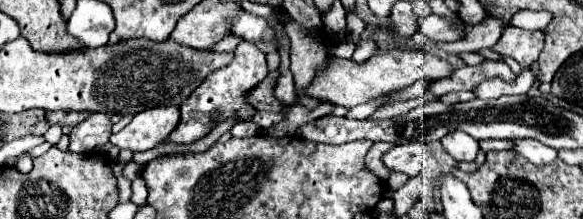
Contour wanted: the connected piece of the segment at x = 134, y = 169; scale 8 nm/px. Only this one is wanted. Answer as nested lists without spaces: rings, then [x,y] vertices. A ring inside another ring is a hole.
[[[127,163],[125,167],[123,167],[123,177],[125,179],[129,179],[129,181],[133,181],[133,179],[137,179],[139,175],[143,175],[143,169],[145,169],[145,165],[147,163],[143,163],[143,165],[139,165],[139,163]]]

